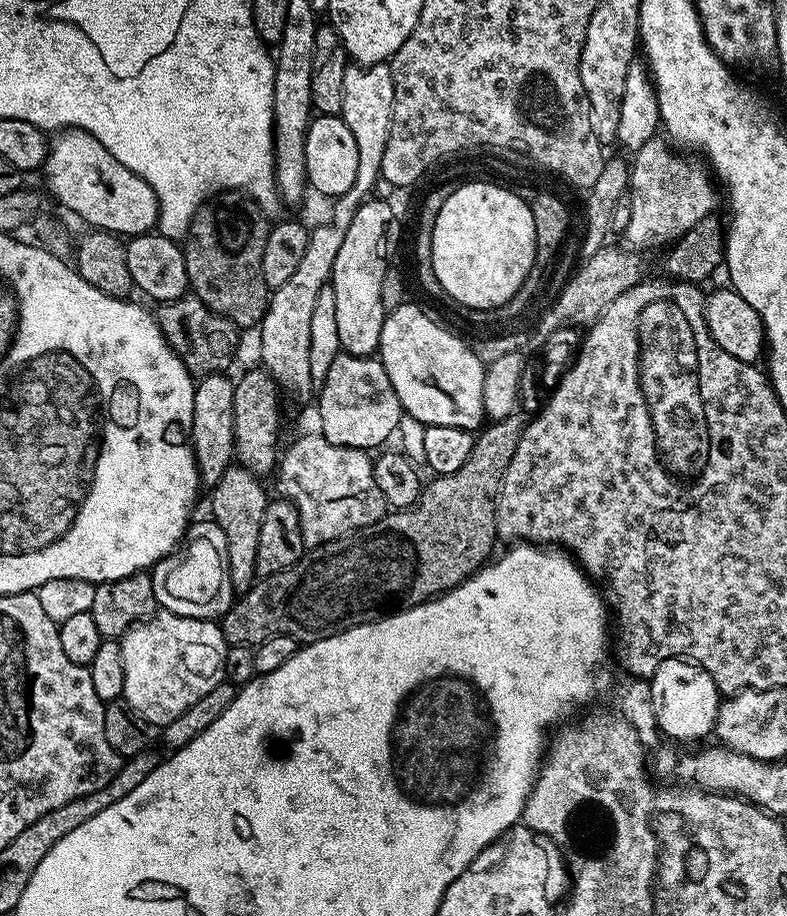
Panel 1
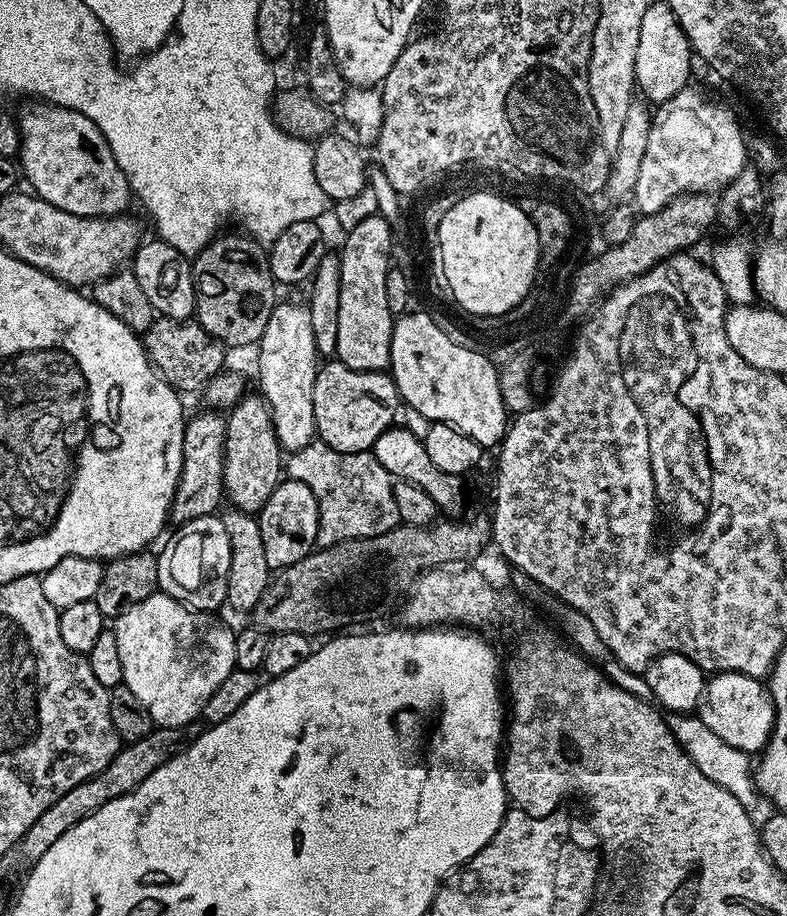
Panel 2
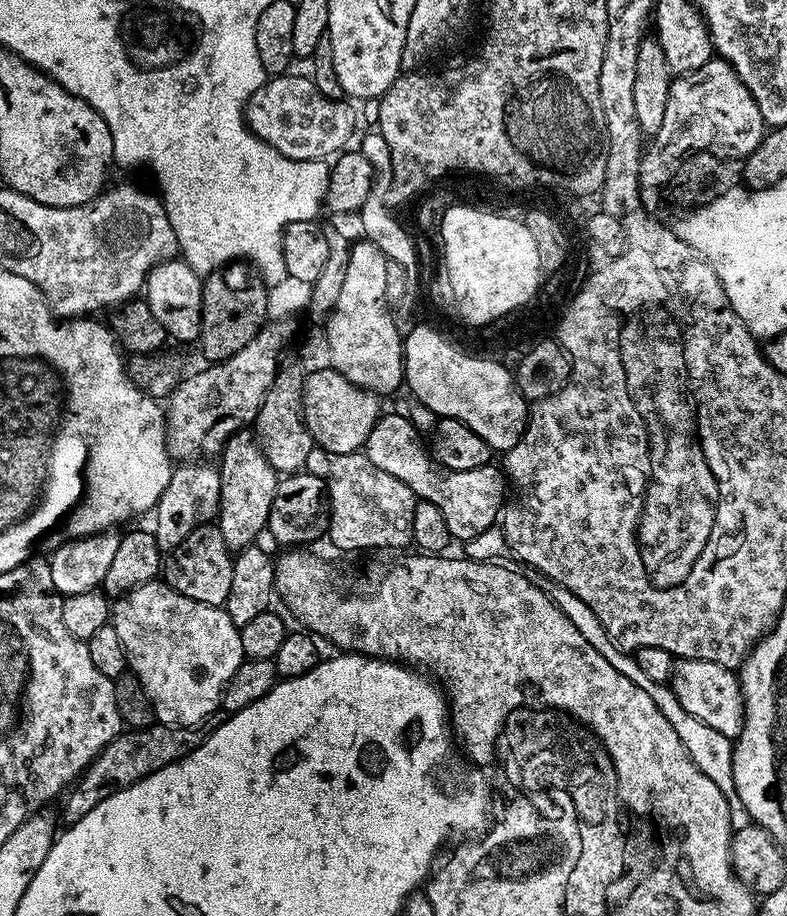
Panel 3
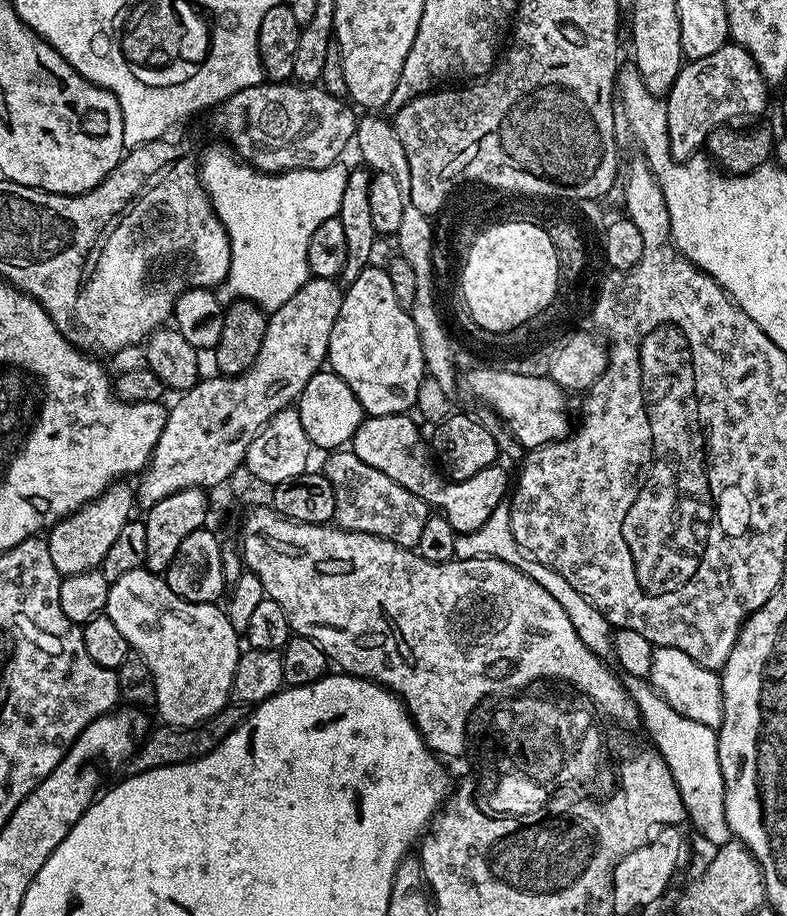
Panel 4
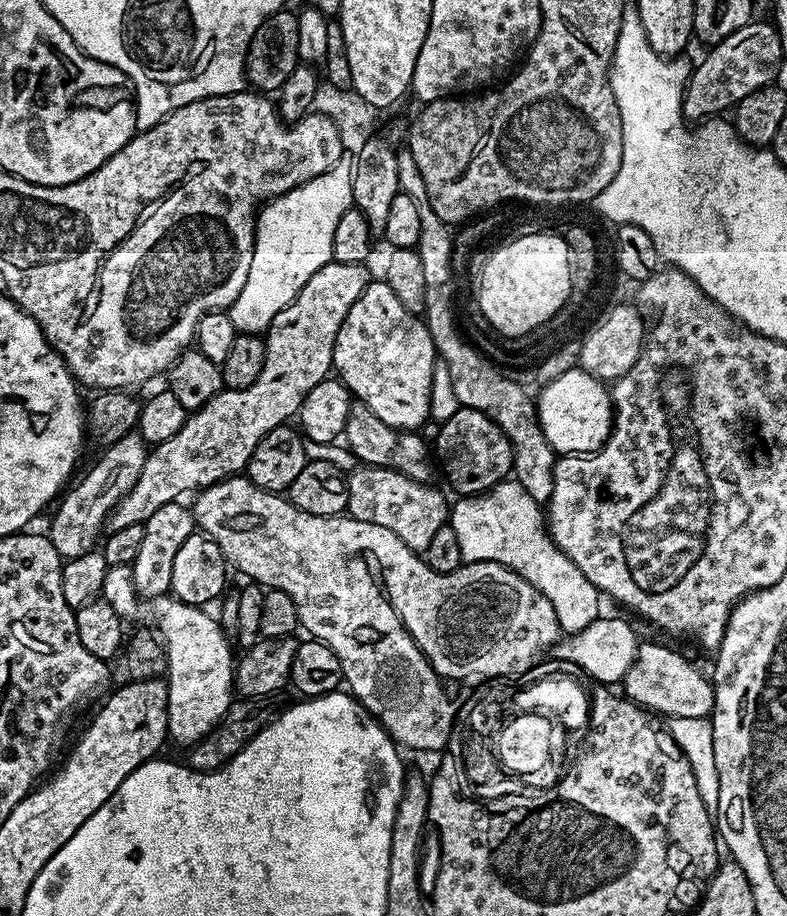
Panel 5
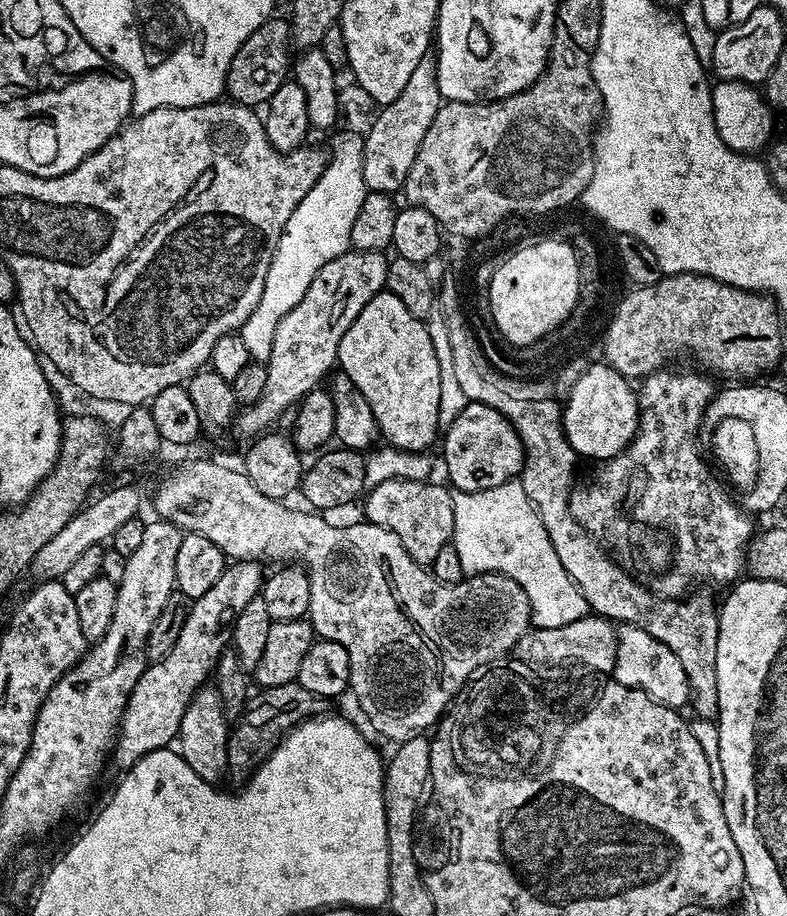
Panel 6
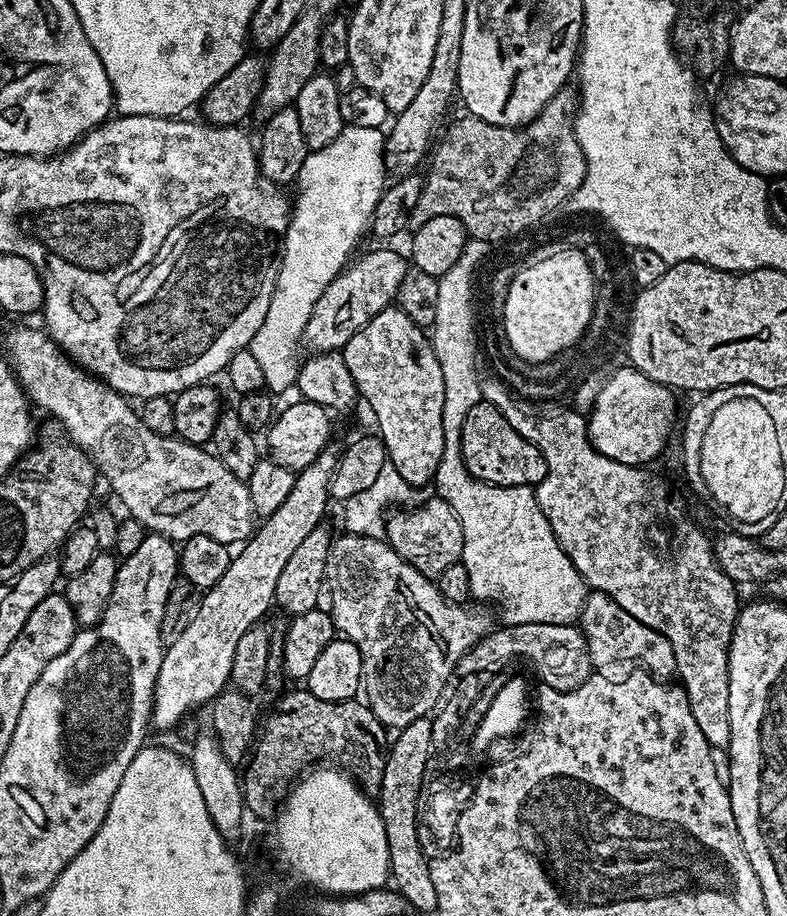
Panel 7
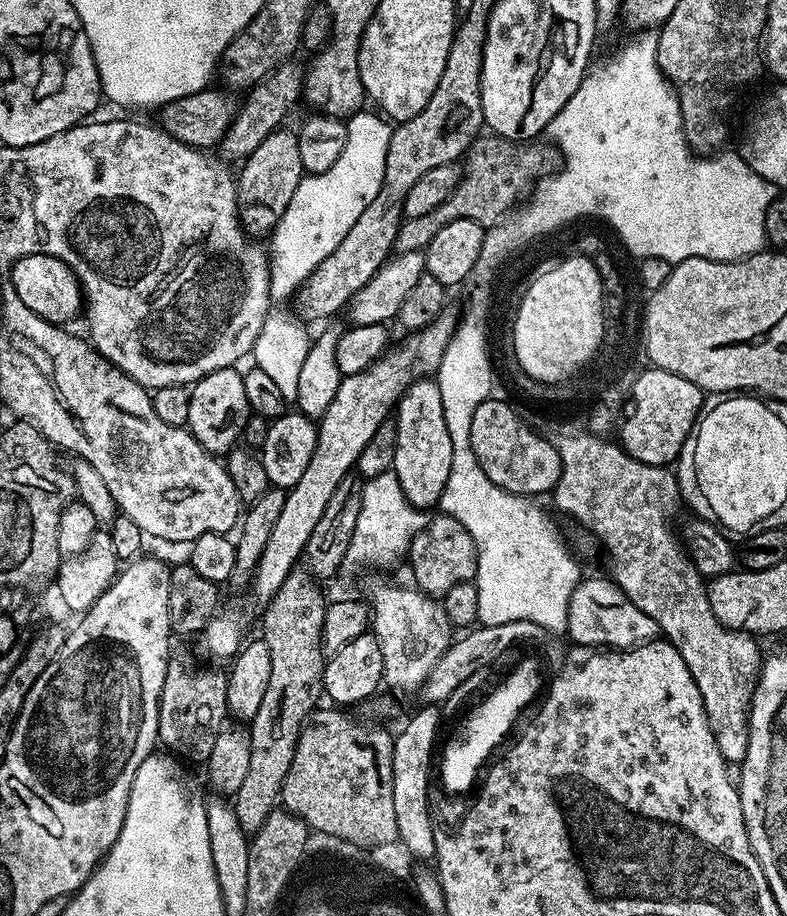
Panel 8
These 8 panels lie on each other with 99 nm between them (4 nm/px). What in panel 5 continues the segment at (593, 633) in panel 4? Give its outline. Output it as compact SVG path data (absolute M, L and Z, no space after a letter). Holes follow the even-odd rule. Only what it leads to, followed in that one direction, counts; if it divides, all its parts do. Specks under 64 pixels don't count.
M515 482L495 484L489 492L481 492L475 496L465 496L457 499L450 508L450 523L454 534L458 534L458 550L462 550L465 562L494 562L517 572L523 580L530 581L543 596L550 598L554 612L558 614L561 633L571 634L586 630L593 622L601 619L600 600L602 593L566 558L546 527L546 516L542 511L541 501L535 500L523 486Z

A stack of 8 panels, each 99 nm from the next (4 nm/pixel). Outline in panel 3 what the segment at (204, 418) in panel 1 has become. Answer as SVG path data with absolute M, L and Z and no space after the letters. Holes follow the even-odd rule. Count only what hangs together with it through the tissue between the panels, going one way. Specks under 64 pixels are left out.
M184 462L173 467L170 482L158 498L154 509L156 528L154 535L162 550L178 547L194 530L215 521L220 512L220 470L215 463Z

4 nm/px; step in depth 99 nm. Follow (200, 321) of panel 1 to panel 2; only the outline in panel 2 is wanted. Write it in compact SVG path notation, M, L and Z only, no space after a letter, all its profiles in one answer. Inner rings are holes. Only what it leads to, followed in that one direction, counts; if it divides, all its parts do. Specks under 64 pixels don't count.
M166 316L153 319L152 325L142 333L142 343L148 361L160 377L181 394L199 393L224 368L224 345L191 319L171 320Z

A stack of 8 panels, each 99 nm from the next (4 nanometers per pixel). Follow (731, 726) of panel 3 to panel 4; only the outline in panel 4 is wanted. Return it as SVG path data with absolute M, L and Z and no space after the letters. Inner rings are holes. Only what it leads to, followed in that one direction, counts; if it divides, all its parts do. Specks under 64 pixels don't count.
M656 648L652 654L650 674L647 683L663 700L670 702L678 714L686 718L694 718L694 722L702 722L702 726L719 729L724 717L724 699L722 698L722 682L720 672L698 666L690 654L682 654L677 648Z

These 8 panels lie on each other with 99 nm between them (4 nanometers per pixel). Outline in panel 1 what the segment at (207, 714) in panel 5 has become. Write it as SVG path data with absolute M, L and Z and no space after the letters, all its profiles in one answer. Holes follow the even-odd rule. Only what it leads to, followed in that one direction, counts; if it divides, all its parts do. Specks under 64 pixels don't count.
M157 611L151 618L128 629L120 640L122 662L126 666L122 699L138 710L148 724L163 726L174 722L182 710L190 710L202 694L222 683L229 647L216 620L199 620Z

